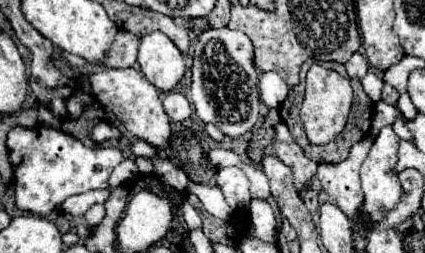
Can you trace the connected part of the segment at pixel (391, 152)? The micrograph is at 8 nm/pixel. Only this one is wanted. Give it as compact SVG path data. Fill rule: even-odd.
M385 126L377 134L377 138L375 138L375 142L373 142L363 166L361 166L361 186L365 192L365 204L363 204L361 212L367 220L379 220L381 208L395 208L401 198L401 184L397 180L397 174L389 174L389 170L397 162L397 144L399 144L399 136L393 132L391 126Z

